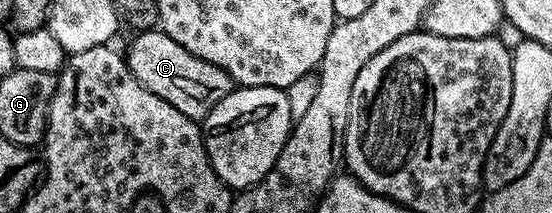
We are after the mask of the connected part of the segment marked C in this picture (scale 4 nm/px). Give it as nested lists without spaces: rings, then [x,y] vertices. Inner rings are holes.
[[[151,28],[135,33],[130,47],[124,50],[124,57],[132,76],[148,88],[148,92],[156,92],[160,100],[168,100],[172,108],[184,112],[184,116],[195,120],[206,117],[224,96],[235,89],[234,79],[224,72],[224,68],[216,68],[216,64],[208,64],[208,60],[200,60],[200,56],[192,56],[188,48],[180,48],[172,36],[165,34],[161,28]]]

